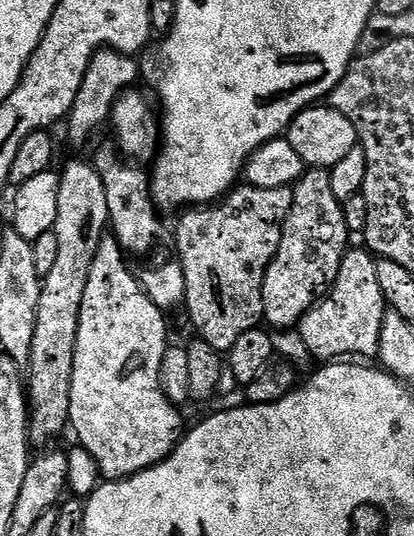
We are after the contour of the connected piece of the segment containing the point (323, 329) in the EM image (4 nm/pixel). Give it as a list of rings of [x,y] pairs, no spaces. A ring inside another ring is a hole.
[[[349,249],[332,289],[300,321],[299,332],[313,359],[348,360],[355,356],[360,360],[372,360],[377,357],[386,303],[378,284],[376,264],[377,259],[369,249]]]

